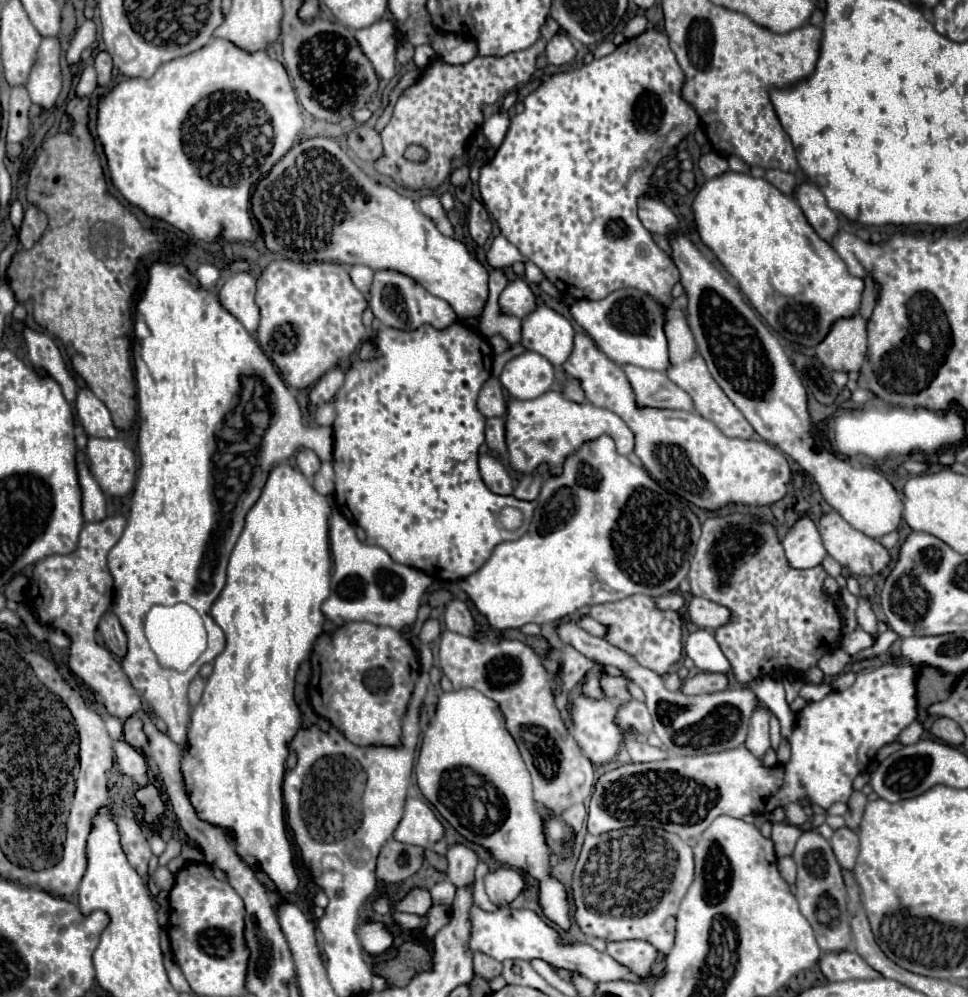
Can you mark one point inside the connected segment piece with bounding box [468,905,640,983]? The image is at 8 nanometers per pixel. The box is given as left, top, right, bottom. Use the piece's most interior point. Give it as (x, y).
(507, 933)

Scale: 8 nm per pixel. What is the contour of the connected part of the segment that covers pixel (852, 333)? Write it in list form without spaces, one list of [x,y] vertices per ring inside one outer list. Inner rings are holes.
[[[860,315],[838,319],[828,337],[816,347],[816,357],[830,371],[860,371],[868,351],[866,321]]]

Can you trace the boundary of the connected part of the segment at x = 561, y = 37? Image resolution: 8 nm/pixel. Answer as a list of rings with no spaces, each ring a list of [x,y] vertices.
[[[556,33],[546,45],[546,57],[552,65],[566,65],[576,57],[576,47],[568,35]]]

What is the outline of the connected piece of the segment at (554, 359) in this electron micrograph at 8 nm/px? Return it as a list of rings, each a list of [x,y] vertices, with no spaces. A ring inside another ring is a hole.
[[[546,305],[522,319],[522,345],[528,351],[544,355],[554,367],[568,361],[574,347],[574,327],[560,313]]]

